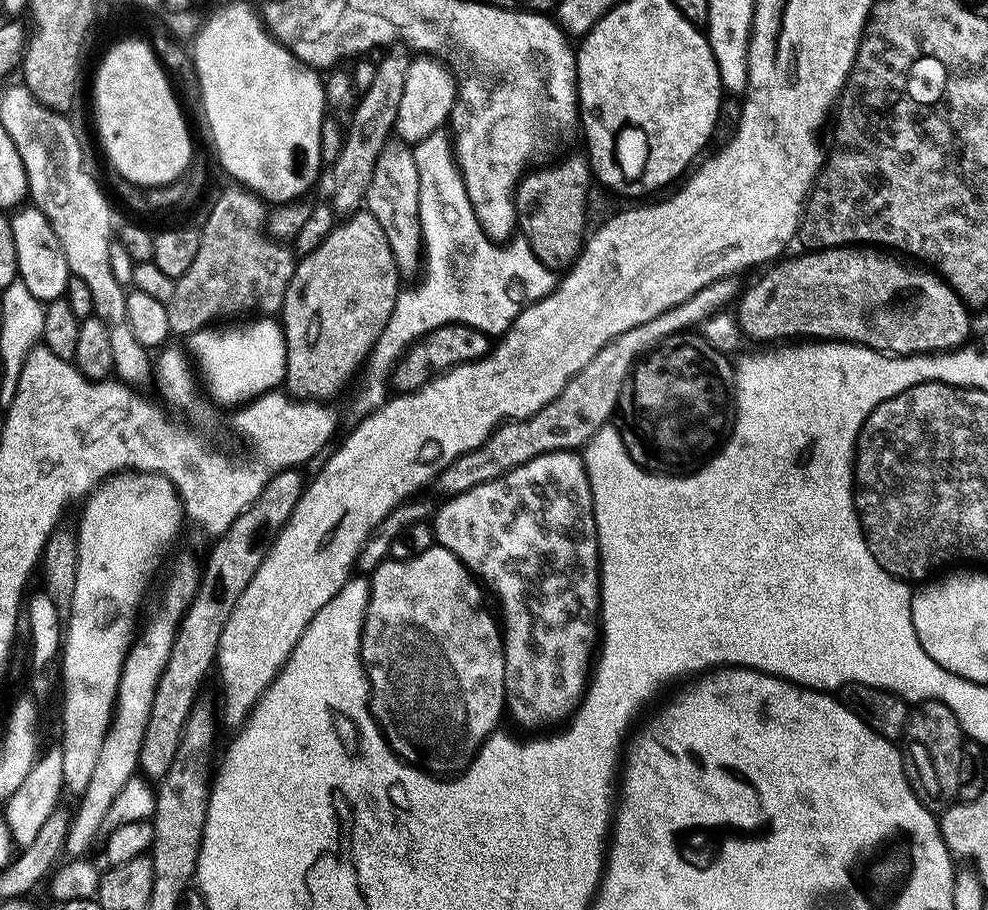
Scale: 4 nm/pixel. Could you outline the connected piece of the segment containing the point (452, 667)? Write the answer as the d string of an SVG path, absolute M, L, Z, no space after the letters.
M437 546L426 550L426 554L413 560L396 559L387 559L370 576L372 593L362 634L362 658L364 659L364 668L368 672L372 717L388 740L388 745L404 763L420 769L421 772L430 772L437 778L452 778L463 773L476 761L476 756L482 750L482 746L501 727L500 719L506 716L508 687L506 686L506 658L504 657L502 628L497 617L495 620L491 610L484 605L485 589L482 587L481 581L469 572L468 567L450 550Z

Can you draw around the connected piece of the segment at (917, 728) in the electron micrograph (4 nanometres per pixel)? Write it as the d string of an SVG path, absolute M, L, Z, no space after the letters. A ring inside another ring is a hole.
M944 704L919 705L908 717L908 734L906 737L906 751L904 752L904 768L908 771L908 780L918 799L926 804L930 811L943 813L946 806L957 799L959 786L963 774L963 750L966 737L958 718Z

